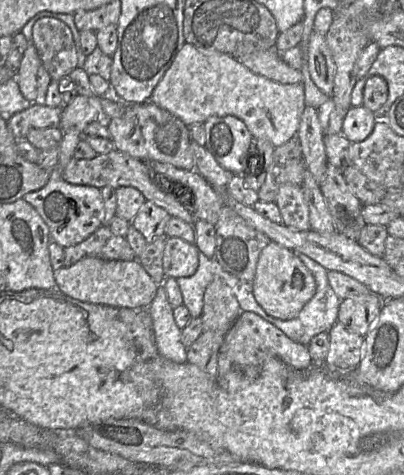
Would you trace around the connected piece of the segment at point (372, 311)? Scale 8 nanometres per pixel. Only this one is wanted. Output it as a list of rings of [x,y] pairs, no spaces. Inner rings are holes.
[[[374,293],[341,300],[338,321],[348,330],[364,338],[376,322],[382,307],[382,298]]]

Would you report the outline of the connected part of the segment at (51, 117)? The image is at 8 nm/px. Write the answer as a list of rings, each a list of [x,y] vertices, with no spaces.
[[[33,103],[7,120],[8,129],[17,140],[25,140],[33,128],[59,128],[63,106],[49,107]]]

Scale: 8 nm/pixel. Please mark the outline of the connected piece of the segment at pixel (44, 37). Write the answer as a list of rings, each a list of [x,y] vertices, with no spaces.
[[[39,19],[33,27],[31,44],[35,46],[42,65],[55,81],[68,76],[80,63],[73,33],[60,19]]]

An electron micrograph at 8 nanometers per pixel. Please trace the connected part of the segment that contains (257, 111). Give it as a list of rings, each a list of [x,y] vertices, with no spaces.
[[[184,43],[171,65],[158,82],[150,101],[158,107],[180,118],[188,127],[203,124],[211,116],[232,115],[241,119],[254,140],[268,140],[274,147],[291,138],[297,138],[300,118],[305,104],[305,91],[302,83],[281,84],[264,76],[255,74],[236,58],[214,50],[200,50],[194,45]]]

